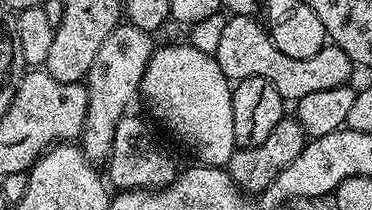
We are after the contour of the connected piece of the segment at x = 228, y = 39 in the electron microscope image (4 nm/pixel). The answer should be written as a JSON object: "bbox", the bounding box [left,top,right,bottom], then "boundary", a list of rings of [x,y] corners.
{"bbox":[212,16,356,102],"boundary":[[[254,16],[229,17],[230,21],[218,32],[218,45],[212,48],[214,60],[224,70],[224,74],[232,82],[244,78],[264,78],[276,86],[283,101],[297,102],[304,94],[317,94],[320,90],[332,90],[341,84],[349,85],[350,75],[356,72],[356,66],[335,44],[327,43],[312,58],[295,59],[282,54],[274,44],[271,33],[257,24]]]}

